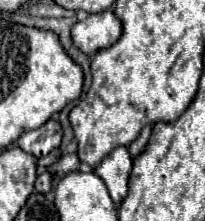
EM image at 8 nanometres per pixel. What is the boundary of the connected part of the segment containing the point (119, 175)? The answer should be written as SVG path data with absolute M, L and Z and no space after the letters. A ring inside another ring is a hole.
M126 147L114 149L110 155L104 157L100 167L94 169L94 173L100 175L100 179L106 183L108 193L116 205L120 205L128 195L130 171L132 171L132 159Z

